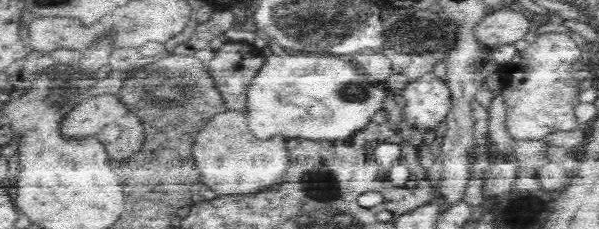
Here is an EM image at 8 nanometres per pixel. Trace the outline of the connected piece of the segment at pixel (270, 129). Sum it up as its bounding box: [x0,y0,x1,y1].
[245,49,386,139]

